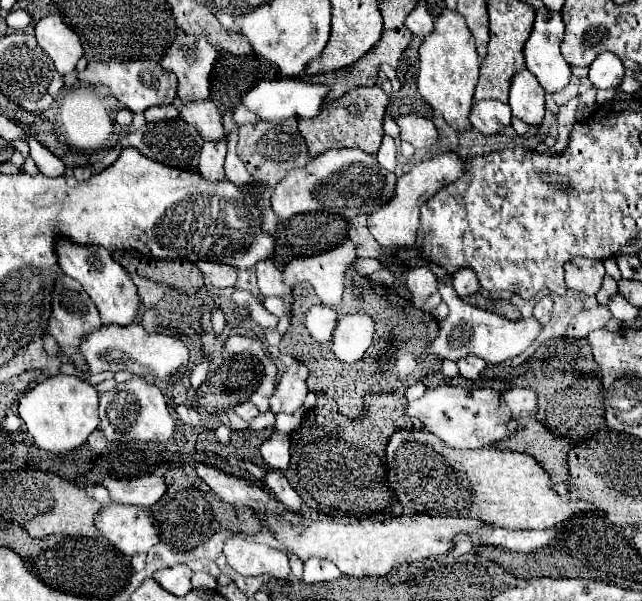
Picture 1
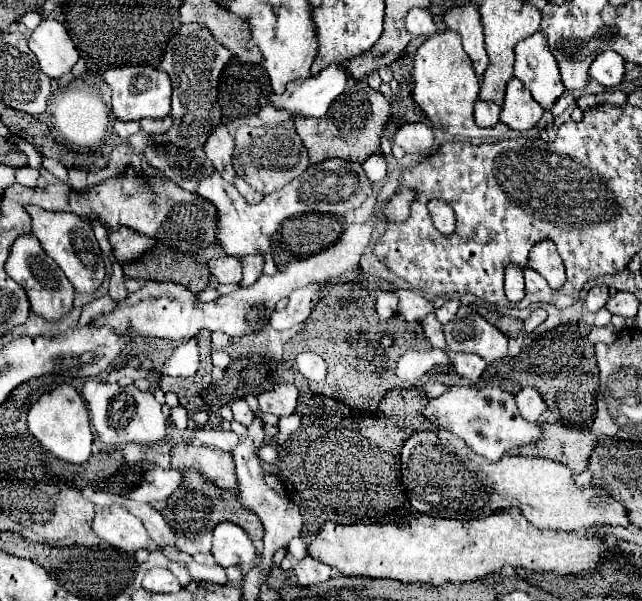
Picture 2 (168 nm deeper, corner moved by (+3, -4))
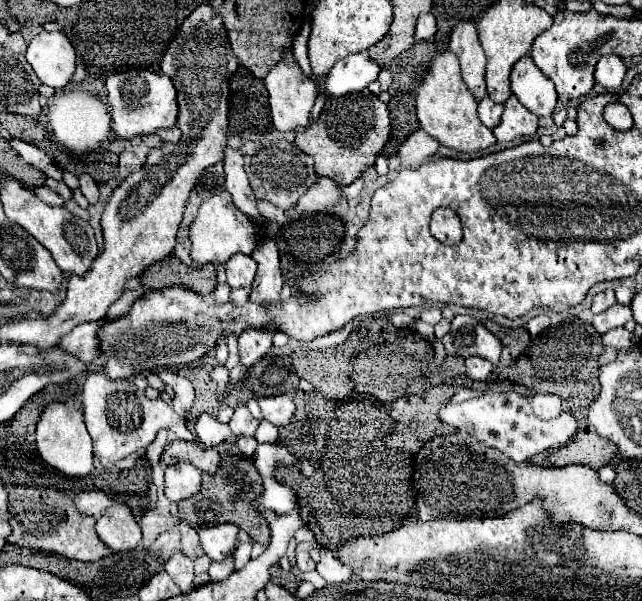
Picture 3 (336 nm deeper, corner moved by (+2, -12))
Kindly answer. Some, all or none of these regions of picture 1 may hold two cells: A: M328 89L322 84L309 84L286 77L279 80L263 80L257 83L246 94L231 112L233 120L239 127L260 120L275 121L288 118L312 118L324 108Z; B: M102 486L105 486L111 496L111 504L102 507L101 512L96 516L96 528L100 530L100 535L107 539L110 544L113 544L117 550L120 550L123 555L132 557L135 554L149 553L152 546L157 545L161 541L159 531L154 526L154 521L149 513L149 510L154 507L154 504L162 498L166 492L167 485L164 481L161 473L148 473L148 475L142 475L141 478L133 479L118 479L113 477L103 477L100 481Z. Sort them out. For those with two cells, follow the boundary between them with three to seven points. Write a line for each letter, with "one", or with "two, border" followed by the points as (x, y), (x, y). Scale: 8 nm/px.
A: two, border (240, 103), (250, 110), (260, 119)
B: two, border (111, 503), (132, 504), (148, 512)

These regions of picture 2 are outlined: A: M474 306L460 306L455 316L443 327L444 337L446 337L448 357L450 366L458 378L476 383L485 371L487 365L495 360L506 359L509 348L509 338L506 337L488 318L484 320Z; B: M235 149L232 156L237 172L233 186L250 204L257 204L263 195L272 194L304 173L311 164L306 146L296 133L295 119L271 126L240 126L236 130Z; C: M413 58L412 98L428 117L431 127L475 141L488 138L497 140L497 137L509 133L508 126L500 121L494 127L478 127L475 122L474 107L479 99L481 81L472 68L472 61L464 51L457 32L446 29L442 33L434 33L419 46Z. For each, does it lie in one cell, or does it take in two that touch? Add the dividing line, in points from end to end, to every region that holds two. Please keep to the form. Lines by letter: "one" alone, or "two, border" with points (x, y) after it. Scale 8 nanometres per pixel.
A: two, border (450, 350), (477, 353), (488, 363)
B: two, border (237, 177), (241, 177), (262, 195)
C: one

